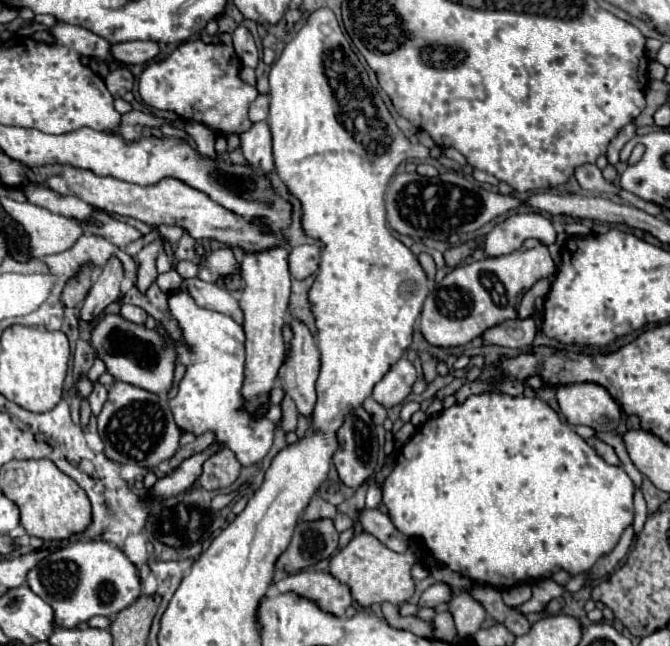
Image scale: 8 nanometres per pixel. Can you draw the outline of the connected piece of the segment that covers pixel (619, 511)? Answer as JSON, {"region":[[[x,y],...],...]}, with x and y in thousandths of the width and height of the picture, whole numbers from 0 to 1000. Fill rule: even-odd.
{"region":[[[757,610],[700,613],[694,625],[679,625],[661,635],[652,647],[637,650],[622,666],[622,672],[601,690],[584,734],[575,740],[572,749],[572,780],[578,777],[581,799],[593,820],[599,820],[604,830],[625,830],[643,851],[643,858],[658,873],[670,876],[676,885],[700,892],[715,904],[733,904],[742,913],[760,913],[775,901],[799,901],[825,892],[834,882],[846,882],[852,892],[882,882],[882,876],[900,858],[918,848],[927,824],[945,811],[945,765],[948,749],[942,746],[936,731],[927,721],[912,721],[897,706],[891,706],[888,697],[867,675],[837,656],[831,638],[819,625],[804,616],[763,616]]]}

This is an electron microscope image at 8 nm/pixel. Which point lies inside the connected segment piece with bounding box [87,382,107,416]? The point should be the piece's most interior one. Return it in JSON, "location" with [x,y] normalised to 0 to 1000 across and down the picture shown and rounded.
{"location":[148,611]}

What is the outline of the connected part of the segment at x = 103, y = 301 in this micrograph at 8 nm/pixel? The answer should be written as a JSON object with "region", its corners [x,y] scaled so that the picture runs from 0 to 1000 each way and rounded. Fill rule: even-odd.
{"region":[[[166,396],[160,409],[154,412],[154,421],[148,430],[139,437],[130,461],[124,464],[121,474],[121,492],[124,495],[145,495],[154,477],[160,477],[166,467],[178,461],[178,440],[184,433],[184,409],[178,399]]]}

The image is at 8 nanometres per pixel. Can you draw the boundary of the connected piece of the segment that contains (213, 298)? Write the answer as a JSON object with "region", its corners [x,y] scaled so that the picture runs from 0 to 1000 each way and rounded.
{"region":[[[297,430],[273,433],[270,449],[282,452],[297,474],[330,483],[330,486],[339,486],[339,489],[351,492],[351,498],[363,502],[363,480],[357,474],[354,461],[342,449],[327,446],[318,437],[303,437]]]}

